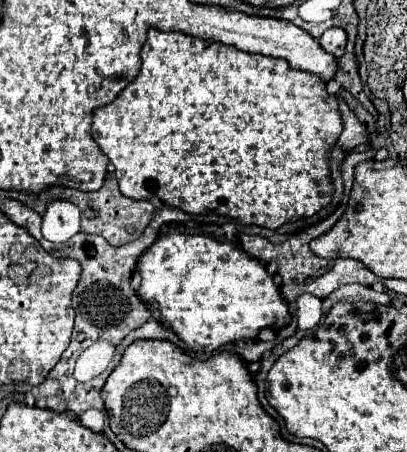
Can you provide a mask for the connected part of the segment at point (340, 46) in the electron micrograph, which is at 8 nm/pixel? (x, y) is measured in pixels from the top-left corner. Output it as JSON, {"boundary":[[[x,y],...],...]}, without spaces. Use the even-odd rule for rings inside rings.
{"boundary":[[[330,27],[320,37],[320,45],[334,57],[342,57],[346,47],[346,31],[342,27]]]}

